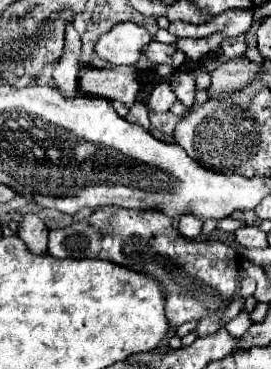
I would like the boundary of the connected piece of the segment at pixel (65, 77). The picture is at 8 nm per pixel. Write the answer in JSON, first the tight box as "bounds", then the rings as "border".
{"bounds":[53,25,81,97],"border":[[[73,25],[65,29],[65,49],[57,63],[53,63],[53,87],[61,91],[63,97],[79,95],[79,55],[81,55],[81,37]]]}

